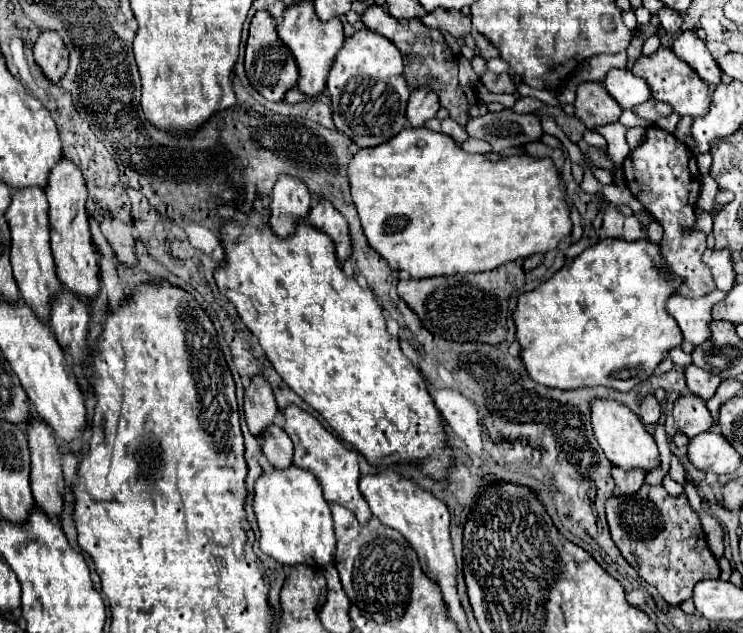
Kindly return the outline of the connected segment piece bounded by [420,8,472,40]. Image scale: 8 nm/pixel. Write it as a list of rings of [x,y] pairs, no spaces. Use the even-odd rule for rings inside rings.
[[[436,8],[436,12],[430,12],[426,16],[420,18],[428,28],[440,30],[440,32],[448,32],[454,38],[464,38],[468,34],[468,30],[472,30],[472,22],[468,16],[464,16],[462,12],[448,12],[444,8]]]

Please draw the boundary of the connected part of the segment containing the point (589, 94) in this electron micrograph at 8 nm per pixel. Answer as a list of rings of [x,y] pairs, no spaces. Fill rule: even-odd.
[[[582,82],[576,88],[574,116],[586,124],[586,128],[594,130],[598,126],[606,126],[618,120],[622,108],[616,100],[606,92],[602,82]]]

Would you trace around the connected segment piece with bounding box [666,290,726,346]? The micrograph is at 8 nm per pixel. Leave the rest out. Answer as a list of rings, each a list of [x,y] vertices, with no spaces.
[[[714,290],[708,296],[694,298],[694,300],[676,294],[668,300],[666,310],[678,322],[684,340],[698,346],[698,344],[704,344],[708,340],[708,336],[712,336],[712,332],[710,332],[712,306],[724,298],[726,298],[726,294],[720,290]]]

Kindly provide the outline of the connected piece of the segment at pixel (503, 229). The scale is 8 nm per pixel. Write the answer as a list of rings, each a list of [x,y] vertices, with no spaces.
[[[404,128],[400,136],[376,148],[362,148],[350,160],[348,176],[368,244],[390,268],[406,270],[412,278],[494,270],[506,262],[558,248],[572,234],[566,186],[552,158],[508,156],[488,160],[482,154],[464,152],[452,138],[440,132]]]

